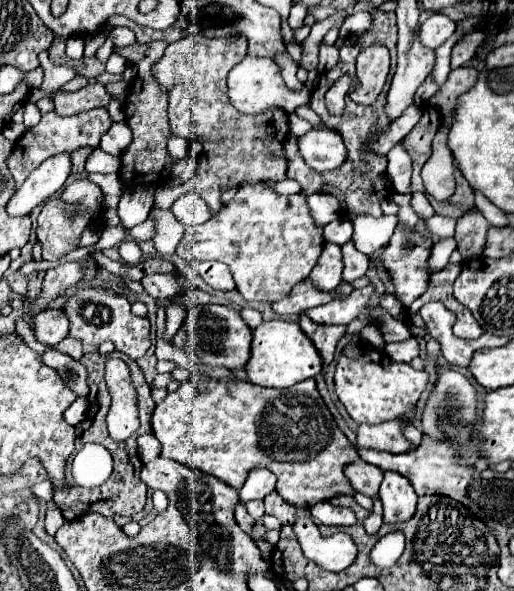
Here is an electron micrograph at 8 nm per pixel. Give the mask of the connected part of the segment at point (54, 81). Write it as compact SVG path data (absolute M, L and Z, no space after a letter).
M48 51L39 54L39 62L41 62L41 66L43 66L45 80L43 80L41 88L29 92L29 102L37 102L39 98L53 94L53 92L59 90L63 84L67 84L71 78L77 76L71 66L55 66L55 64L51 64L51 62L49 62Z

